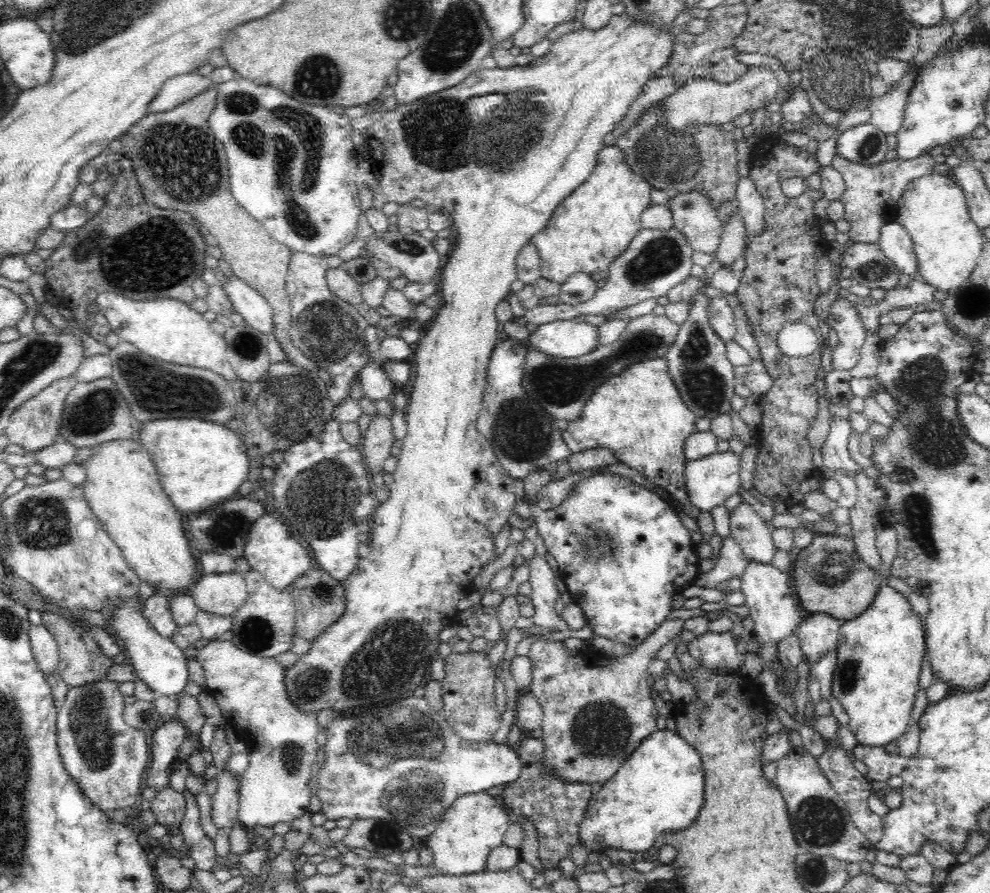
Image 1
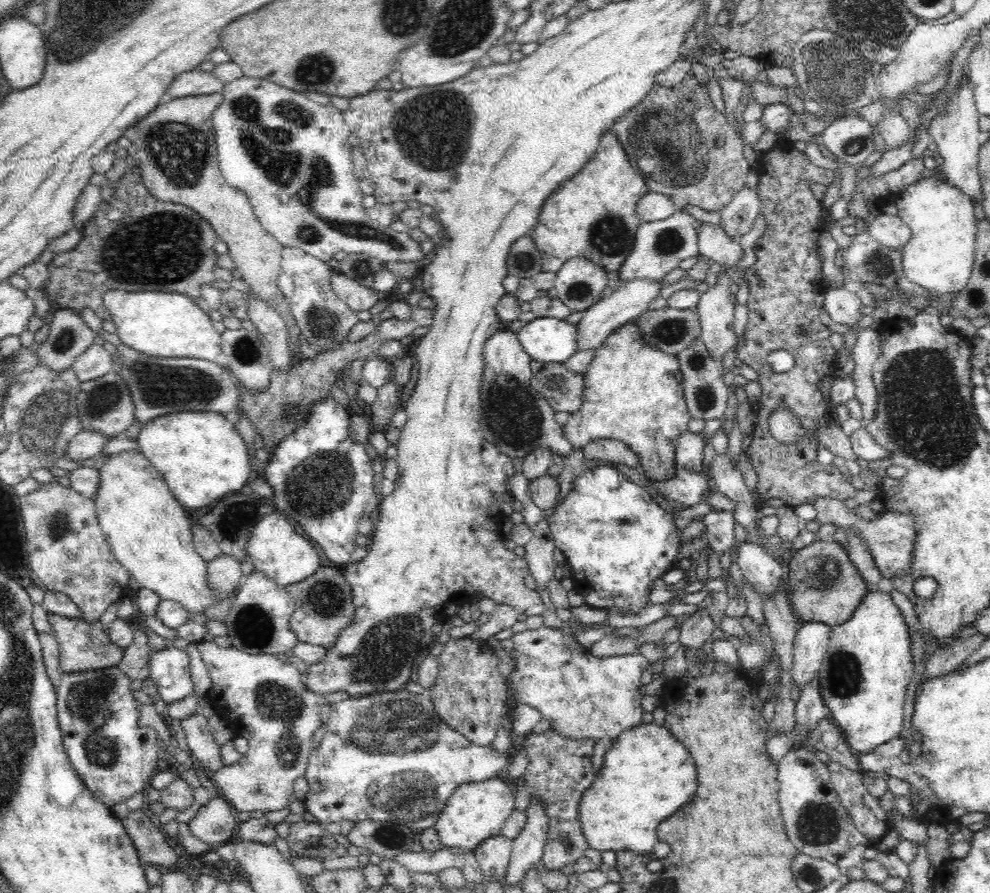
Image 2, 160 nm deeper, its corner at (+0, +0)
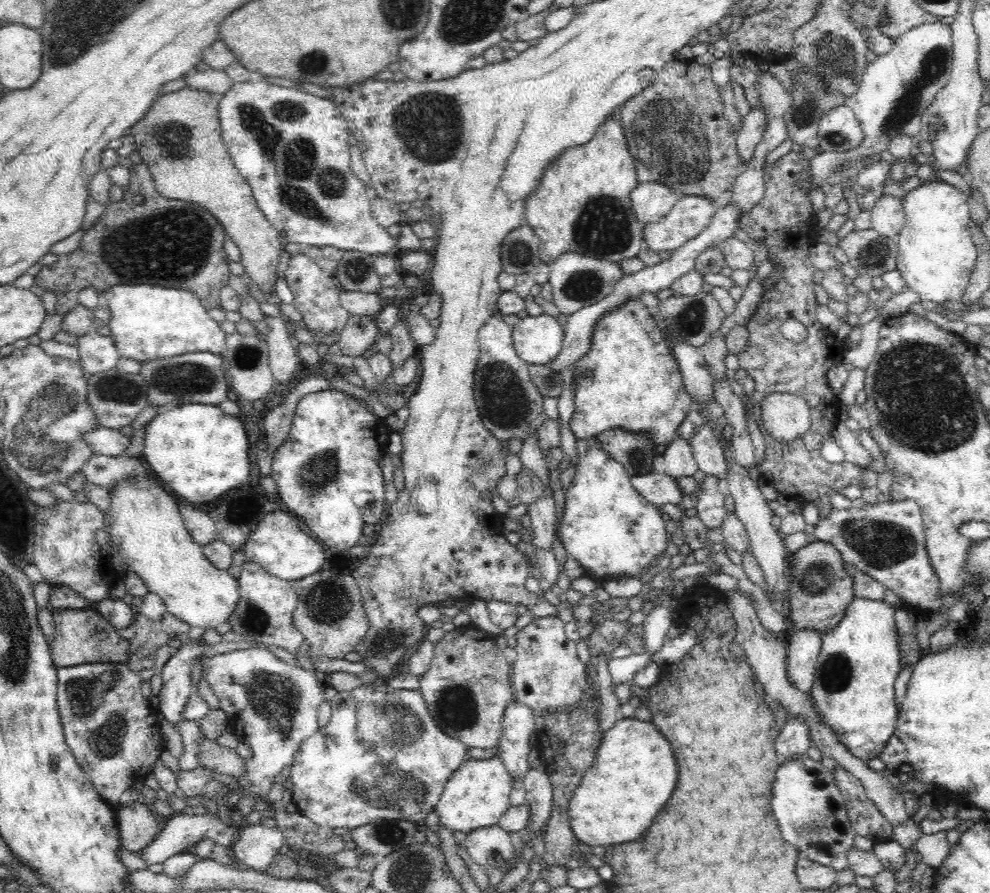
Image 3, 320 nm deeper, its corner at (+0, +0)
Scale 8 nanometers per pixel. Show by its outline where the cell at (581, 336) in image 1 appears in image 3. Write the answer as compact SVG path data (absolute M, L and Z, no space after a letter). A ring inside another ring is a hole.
M528 315L512 326L513 345L529 366L549 365L560 354L563 326L551 315Z

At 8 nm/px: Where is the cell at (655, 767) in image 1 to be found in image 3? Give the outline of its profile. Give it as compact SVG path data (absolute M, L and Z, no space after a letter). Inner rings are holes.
M618 717L612 728L603 732L600 746L592 766L583 774L580 784L575 788L569 800L568 814L571 829L576 839L590 847L616 846L626 842L636 842L648 832L652 820L668 802L676 786L676 758L672 754L670 741L657 730L652 722L635 717Z

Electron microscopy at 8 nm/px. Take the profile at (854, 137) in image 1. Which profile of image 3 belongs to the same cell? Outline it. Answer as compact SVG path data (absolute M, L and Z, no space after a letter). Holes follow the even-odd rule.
M841 105L822 116L818 128L818 143L824 152L848 152L860 147L864 140L862 127L852 108Z

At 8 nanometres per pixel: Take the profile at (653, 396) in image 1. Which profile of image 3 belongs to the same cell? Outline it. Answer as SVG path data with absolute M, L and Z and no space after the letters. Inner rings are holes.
M630 299L623 305L611 310L611 313L604 313L596 321L595 327L593 328L588 352L586 352L586 355L582 356L582 358L580 358L577 362L574 362L573 366L574 370L572 372L572 380L574 381L574 384L576 384L573 399L575 407L572 418L569 420L569 425L577 439L591 440L594 439L597 434L603 433L611 428L622 427L624 429L628 429L628 431L632 433L650 434L650 437L652 437L652 445L654 445L654 453L656 453L656 456L663 456L664 449L669 445L670 441L674 440L674 433L678 433L677 428L680 426L680 423L684 420L684 418L686 418L686 415L690 411L695 409L691 396L684 388L683 378L680 374L680 368L678 363L676 363L676 357L674 357L674 354L669 347L669 341L662 336L662 332L660 332L660 329L656 327L656 323L654 323L653 310L646 307L640 299Z

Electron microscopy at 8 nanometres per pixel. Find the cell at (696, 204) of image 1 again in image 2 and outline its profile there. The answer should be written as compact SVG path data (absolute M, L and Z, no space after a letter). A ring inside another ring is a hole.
M701 222L697 237L699 254L711 258L723 266L729 266L729 268L736 266L744 254L739 241L728 237L720 226Z

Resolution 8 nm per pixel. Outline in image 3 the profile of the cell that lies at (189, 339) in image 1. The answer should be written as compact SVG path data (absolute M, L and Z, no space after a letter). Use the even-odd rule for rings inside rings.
M111 286L103 292L111 312L109 328L116 348L124 360L131 362L171 358L195 352L223 356L227 350L224 329L208 315L200 299L188 290L166 286Z

